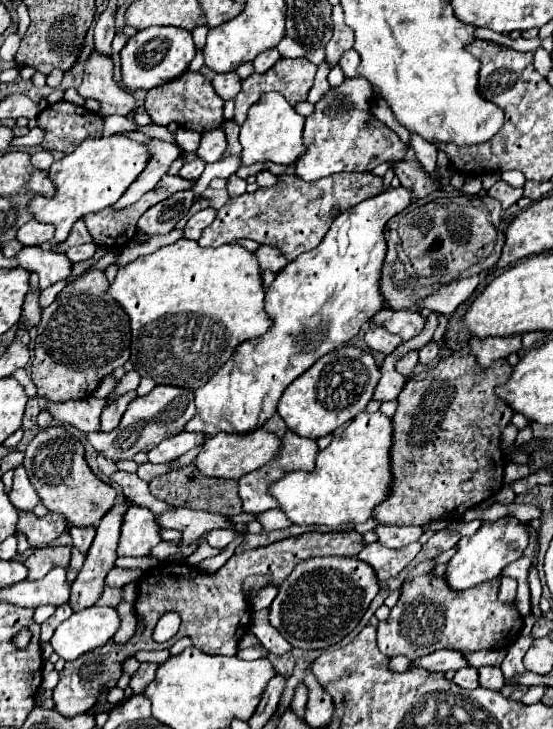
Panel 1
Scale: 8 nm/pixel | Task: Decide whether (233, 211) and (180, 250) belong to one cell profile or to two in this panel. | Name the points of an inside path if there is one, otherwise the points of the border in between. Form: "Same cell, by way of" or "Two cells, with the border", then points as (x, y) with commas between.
Two cells, with the border (198, 241), (201, 247), (206, 248), (215, 248), (220, 247), (221, 245), (234, 244), (234, 242), (237, 242)

